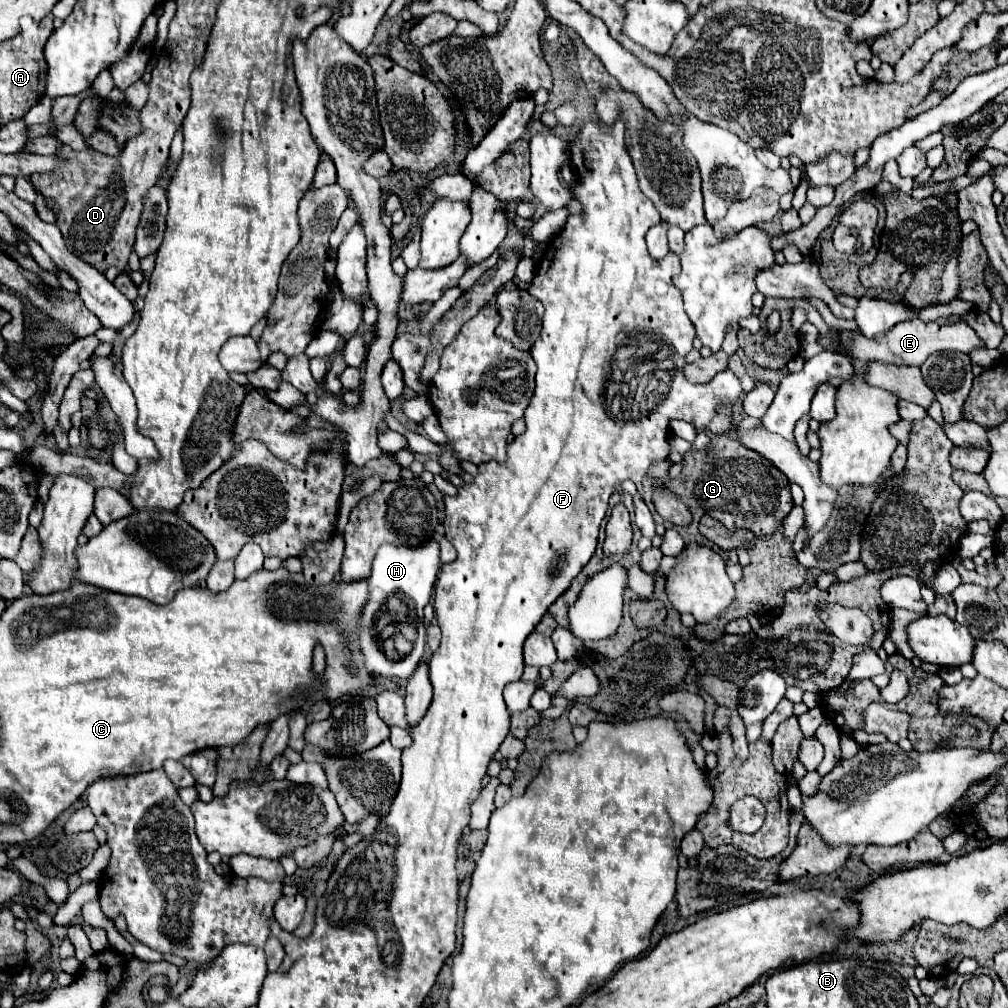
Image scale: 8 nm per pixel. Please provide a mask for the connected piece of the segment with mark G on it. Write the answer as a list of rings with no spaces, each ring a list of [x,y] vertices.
[[[714,437],[714,439],[710,439],[710,443],[706,447],[710,447],[710,453],[712,453],[710,459],[702,453],[702,449],[684,453],[682,471],[676,479],[670,479],[670,475],[668,475],[668,469],[672,465],[668,459],[650,465],[648,475],[642,483],[642,495],[653,515],[655,524],[663,525],[666,529],[671,528],[671,523],[658,515],[652,502],[654,485],[658,482],[668,489],[672,489],[692,511],[692,523],[688,527],[678,530],[685,543],[712,545],[706,537],[700,535],[698,530],[702,515],[710,515],[710,517],[718,519],[728,531],[744,529],[744,531],[754,533],[756,537],[774,533],[778,523],[794,507],[788,479],[776,467],[772,467],[766,459],[762,459],[758,453],[748,451],[734,439]]]

